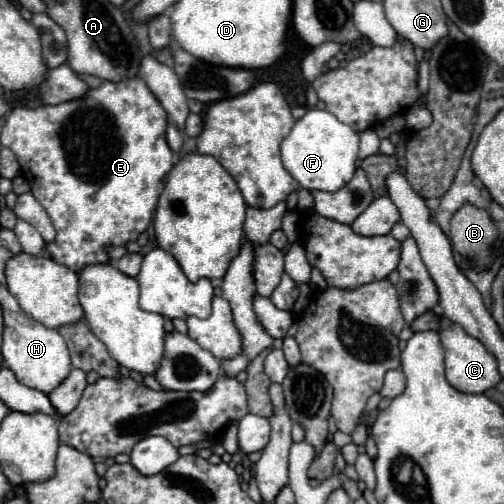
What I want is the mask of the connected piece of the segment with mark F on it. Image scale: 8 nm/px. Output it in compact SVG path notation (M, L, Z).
M320 108L307 109L282 142L282 164L302 188L334 192L346 186L354 176L358 146L360 134L340 122L334 114Z

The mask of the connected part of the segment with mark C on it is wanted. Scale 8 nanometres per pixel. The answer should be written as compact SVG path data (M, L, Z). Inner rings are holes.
M450 324L444 330L440 330L440 342L446 350L446 378L456 390L460 390L464 394L482 394L482 392L494 388L502 380L502 376L498 374L496 358L492 354L488 354L486 348L482 346L482 342L472 338L462 326Z

